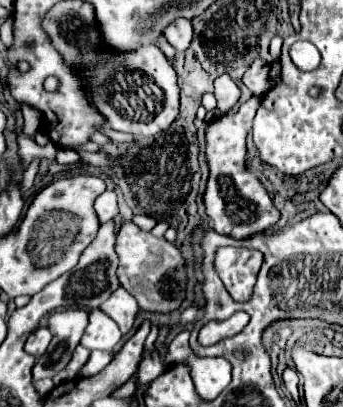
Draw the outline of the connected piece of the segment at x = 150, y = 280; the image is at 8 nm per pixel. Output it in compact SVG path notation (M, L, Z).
M123 222L117 232L115 252L119 254L119 284L135 296L143 310L151 312L171 312L181 306L185 296L185 272L181 252L165 238L155 238L143 232L133 222Z

